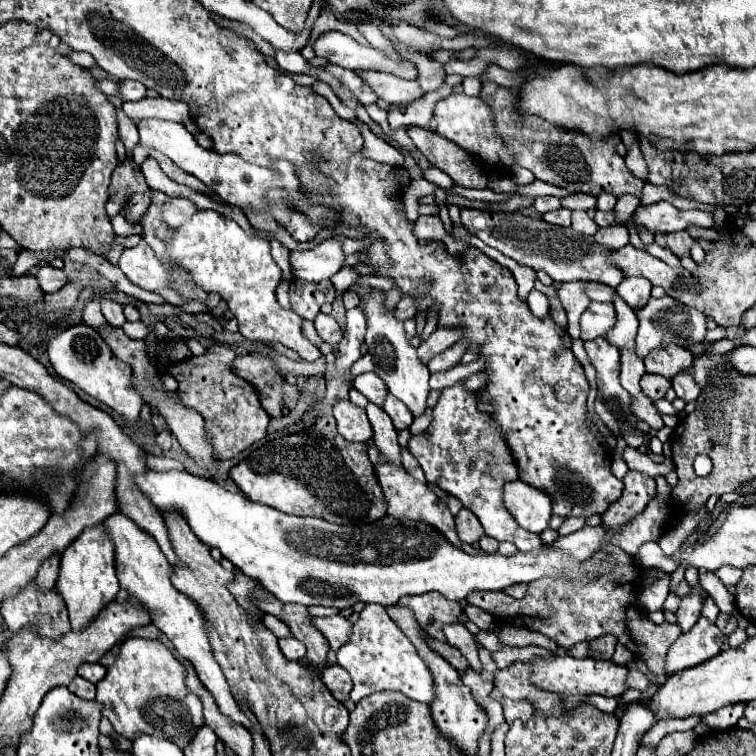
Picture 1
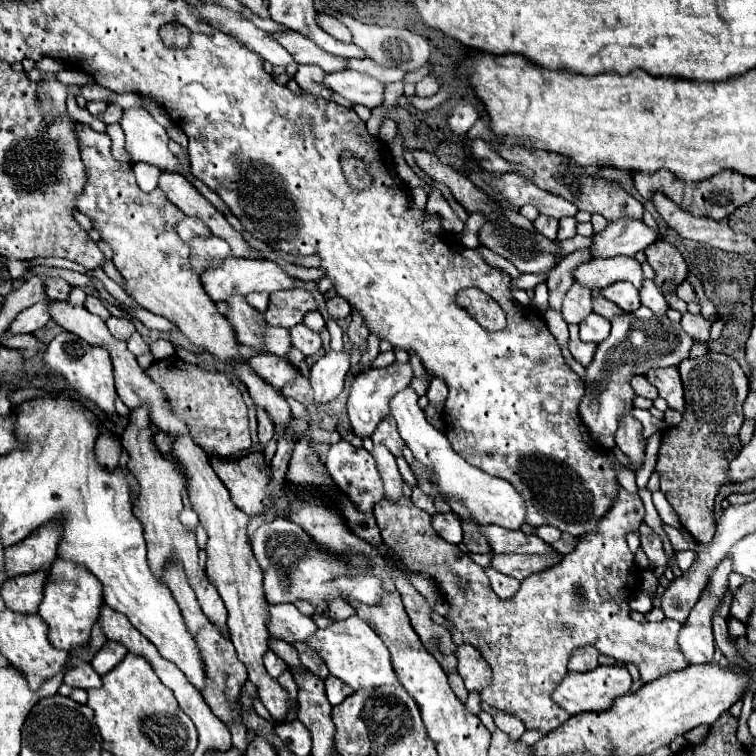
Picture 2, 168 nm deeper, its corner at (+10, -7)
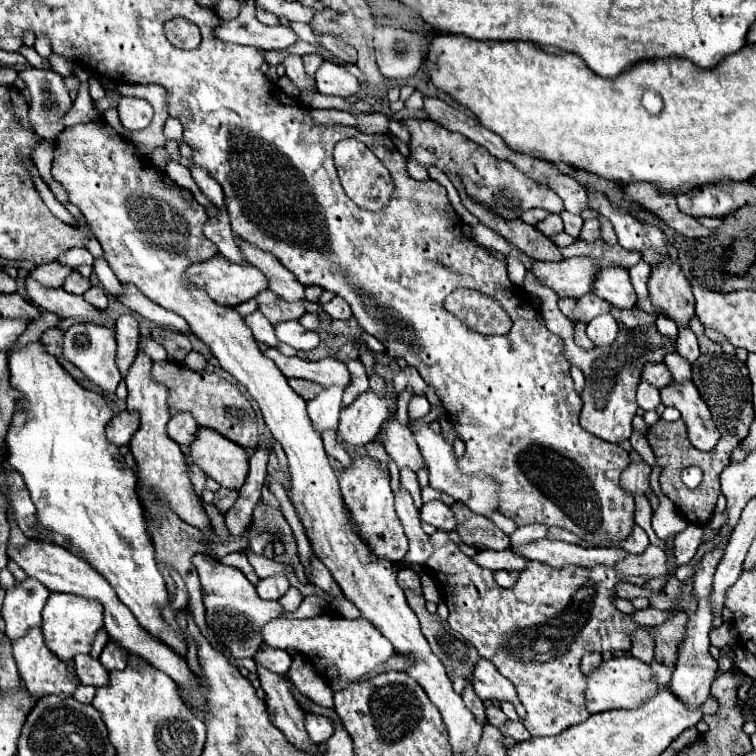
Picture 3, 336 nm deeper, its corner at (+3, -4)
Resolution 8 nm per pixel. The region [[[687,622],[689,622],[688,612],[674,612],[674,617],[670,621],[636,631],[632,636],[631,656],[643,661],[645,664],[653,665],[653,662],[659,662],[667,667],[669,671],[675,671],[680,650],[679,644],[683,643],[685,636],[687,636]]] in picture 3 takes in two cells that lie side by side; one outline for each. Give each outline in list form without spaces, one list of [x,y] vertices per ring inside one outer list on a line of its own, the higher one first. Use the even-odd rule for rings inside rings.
[[[674,612],[674,617],[661,625],[648,626],[650,636],[655,642],[654,662],[659,662],[671,672],[675,671],[679,656],[679,644],[687,636],[688,612]]]
[[[645,627],[644,630],[636,631],[632,638],[631,656],[643,661],[645,664],[653,665],[655,642],[650,636],[650,630]]]

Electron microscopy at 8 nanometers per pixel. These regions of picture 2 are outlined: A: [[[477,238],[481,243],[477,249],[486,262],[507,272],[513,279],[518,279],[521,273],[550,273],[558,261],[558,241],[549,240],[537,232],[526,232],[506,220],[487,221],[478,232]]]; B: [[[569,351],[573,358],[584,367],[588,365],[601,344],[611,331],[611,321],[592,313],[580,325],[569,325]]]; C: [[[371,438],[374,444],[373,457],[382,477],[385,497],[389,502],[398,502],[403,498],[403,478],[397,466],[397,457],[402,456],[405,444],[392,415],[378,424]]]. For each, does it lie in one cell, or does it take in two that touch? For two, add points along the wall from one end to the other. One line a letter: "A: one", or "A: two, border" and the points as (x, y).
A: two, border (481, 246), (485, 246), (505, 257), (520, 273)
B: two, border (579, 325), (578, 336), (583, 341), (597, 344)
C: two, border (374, 445), (381, 443), (396, 457)

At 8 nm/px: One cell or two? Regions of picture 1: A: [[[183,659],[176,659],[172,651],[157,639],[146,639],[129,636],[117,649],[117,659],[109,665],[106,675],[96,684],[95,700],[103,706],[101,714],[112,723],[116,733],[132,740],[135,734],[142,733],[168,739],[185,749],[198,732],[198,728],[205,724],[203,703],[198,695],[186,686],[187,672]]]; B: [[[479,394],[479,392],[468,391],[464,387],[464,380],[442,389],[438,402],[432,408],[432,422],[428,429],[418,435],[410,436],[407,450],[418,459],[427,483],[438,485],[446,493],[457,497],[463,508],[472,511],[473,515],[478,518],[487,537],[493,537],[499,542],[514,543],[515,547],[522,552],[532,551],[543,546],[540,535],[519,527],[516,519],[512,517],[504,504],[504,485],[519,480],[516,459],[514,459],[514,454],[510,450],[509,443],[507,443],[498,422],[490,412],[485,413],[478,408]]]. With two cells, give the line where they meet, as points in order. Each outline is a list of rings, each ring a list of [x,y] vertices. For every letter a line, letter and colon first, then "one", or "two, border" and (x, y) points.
A: one
B: one

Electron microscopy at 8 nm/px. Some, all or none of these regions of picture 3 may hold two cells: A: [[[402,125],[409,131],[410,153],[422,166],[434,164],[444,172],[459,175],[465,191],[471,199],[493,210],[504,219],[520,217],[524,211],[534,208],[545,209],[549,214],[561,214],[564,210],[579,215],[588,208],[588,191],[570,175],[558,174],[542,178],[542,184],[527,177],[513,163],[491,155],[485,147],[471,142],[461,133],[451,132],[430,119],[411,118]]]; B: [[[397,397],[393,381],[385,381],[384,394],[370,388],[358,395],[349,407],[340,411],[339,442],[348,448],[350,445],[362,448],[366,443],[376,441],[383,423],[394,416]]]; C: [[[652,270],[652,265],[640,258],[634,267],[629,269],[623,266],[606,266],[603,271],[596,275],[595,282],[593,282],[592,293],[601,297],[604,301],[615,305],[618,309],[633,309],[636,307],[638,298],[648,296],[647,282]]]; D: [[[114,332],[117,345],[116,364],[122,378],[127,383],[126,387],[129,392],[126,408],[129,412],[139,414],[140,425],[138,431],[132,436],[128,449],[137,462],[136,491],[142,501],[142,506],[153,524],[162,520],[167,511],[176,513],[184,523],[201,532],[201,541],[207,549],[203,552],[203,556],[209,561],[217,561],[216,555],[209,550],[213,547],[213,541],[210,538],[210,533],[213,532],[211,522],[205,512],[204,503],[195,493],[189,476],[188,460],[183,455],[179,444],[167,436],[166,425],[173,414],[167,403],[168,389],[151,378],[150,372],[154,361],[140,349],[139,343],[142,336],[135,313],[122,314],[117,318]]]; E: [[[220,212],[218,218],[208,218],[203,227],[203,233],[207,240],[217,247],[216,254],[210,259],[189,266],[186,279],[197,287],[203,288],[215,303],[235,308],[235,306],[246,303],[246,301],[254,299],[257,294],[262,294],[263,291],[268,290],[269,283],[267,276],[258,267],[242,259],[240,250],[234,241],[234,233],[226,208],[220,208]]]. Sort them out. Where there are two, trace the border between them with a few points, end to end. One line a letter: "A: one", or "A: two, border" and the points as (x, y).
A: two, border (542, 184), (544, 183), (548, 186), (561, 199), (565, 209)
B: one
C: two, border (628, 269), (627, 272), (631, 284), (638, 297)
D: two, border (139, 347), (132, 363), (124, 378)
E: two, border (217, 252), (220, 252), (226, 258), (246, 263)

